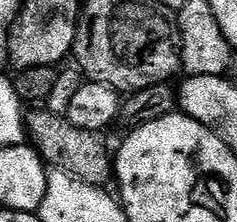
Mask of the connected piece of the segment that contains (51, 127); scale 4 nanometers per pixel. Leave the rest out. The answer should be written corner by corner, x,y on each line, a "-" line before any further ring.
42,107
32,110
25,118
25,132
32,146
40,153
46,165
62,173
70,173
88,185
108,186
115,173
115,161
98,134
75,127
68,117
60,113
50,113

